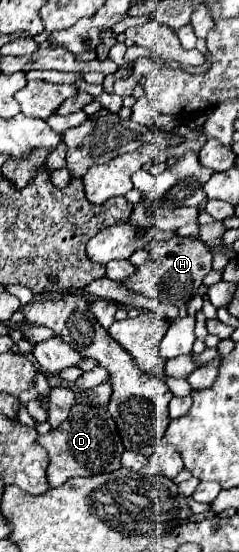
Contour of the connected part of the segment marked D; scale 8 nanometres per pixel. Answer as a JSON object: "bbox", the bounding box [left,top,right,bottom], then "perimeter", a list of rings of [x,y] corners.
{"bbox":[37,403,125,487],"perimeter":[[[79,403],[71,409],[67,421],[47,435],[39,435],[37,443],[49,453],[47,481],[51,487],[63,485],[71,477],[89,477],[97,473],[111,473],[121,467],[121,455],[125,451],[117,425],[105,407],[93,403]]]}

